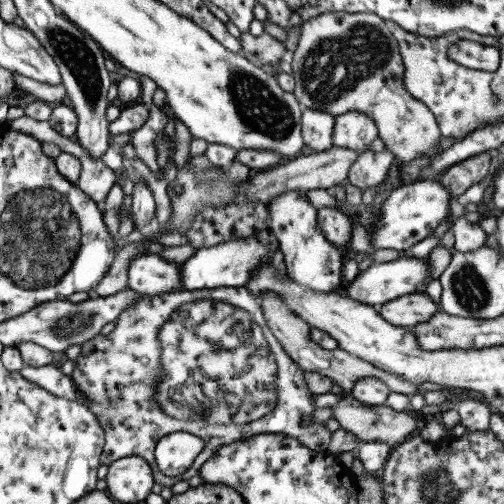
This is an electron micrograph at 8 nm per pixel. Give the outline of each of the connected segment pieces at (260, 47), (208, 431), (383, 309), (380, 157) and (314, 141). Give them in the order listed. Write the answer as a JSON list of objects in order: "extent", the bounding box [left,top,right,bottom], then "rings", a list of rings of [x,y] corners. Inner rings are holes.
[{"extent":[241,32,291,66],"rings":[[[250,32],[242,33],[241,47],[245,51],[245,57],[256,66],[262,64],[277,64],[284,57],[291,54],[286,51],[282,42],[272,38],[266,32],[255,38]]]},{"extent":[72,287,333,487],"rings":[[[220,287],[204,290],[178,290],[174,292],[166,292],[158,295],[144,295],[136,304],[128,304],[126,310],[123,310],[118,315],[115,321],[116,326],[112,332],[104,336],[102,334],[96,335],[94,338],[87,340],[81,344],[81,353],[76,358],[75,367],[72,375],[76,387],[80,389],[80,393],[84,395],[84,405],[97,416],[100,426],[105,432],[105,446],[101,457],[101,465],[110,465],[112,462],[120,458],[127,458],[130,456],[138,456],[144,458],[152,468],[153,480],[162,485],[162,487],[172,487],[178,482],[189,481],[192,477],[199,474],[202,464],[208,458],[215,454],[215,450],[219,450],[222,446],[227,446],[238,439],[243,439],[250,435],[264,434],[264,433],[282,433],[288,436],[297,438],[303,446],[308,447],[314,451],[327,452],[330,441],[332,440],[333,432],[326,428],[324,423],[313,423],[310,425],[304,424],[304,419],[312,415],[316,406],[314,403],[314,394],[308,390],[306,380],[304,380],[304,370],[300,368],[299,364],[286,354],[282,348],[279,340],[273,335],[273,332],[268,326],[265,316],[262,312],[262,304],[260,300],[250,294],[250,290],[244,287]],[[172,432],[189,432],[195,434],[198,438],[206,441],[206,447],[198,454],[194,463],[179,476],[165,476],[158,467],[155,460],[154,448],[158,445],[158,440],[162,436],[172,434]]]},{"extent":[377,294,439,327],"rings":[[[407,294],[377,306],[380,316],[394,326],[413,327],[426,322],[439,311],[439,305],[428,294]]]},{"extent":[347,149,393,190],"rings":[[[386,149],[362,151],[351,164],[347,181],[363,190],[373,188],[386,178],[393,159],[393,154]]]},{"extent":[301,109,335,152],"rings":[[[302,109],[301,133],[308,148],[316,152],[325,151],[334,146],[332,135],[335,117],[326,112]]]}]

